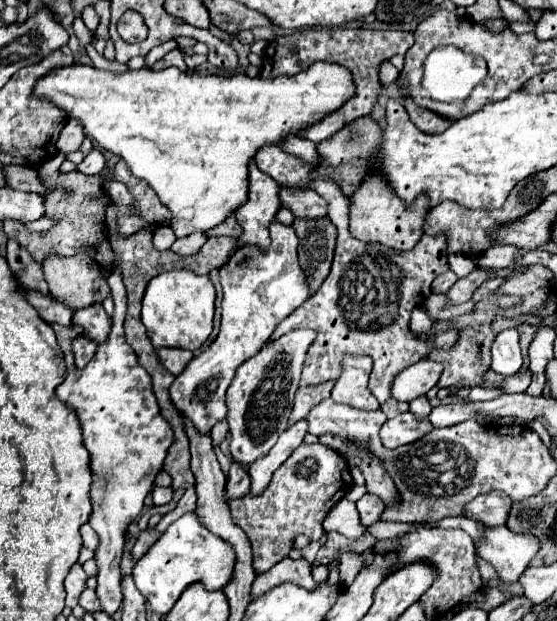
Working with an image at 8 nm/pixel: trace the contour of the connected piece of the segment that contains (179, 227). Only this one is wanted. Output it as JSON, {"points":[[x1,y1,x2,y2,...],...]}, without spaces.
{"points":[[313,63,297,75,279,77,249,77,235,75,197,75,181,73,177,67,163,71,127,71,115,75,89,65,71,65,53,69,35,85,35,95,65,109,79,119,85,133,101,147,127,161,133,175,145,179,159,201,171,211,171,229,177,237,187,237,195,231,209,231,223,223,247,199,247,167,255,153,265,145,281,145,287,135,319,123,325,115,339,111,347,99,355,95,351,71,335,63]]}

